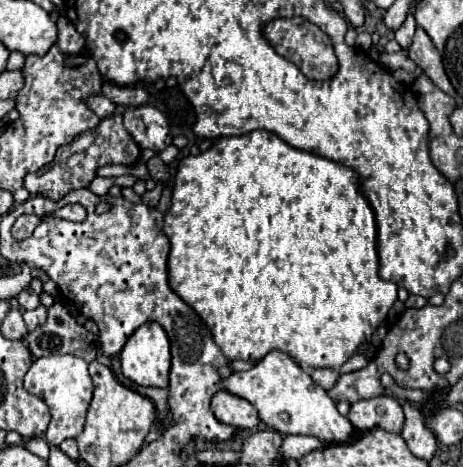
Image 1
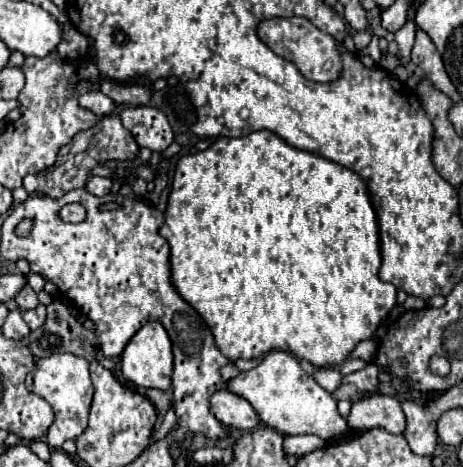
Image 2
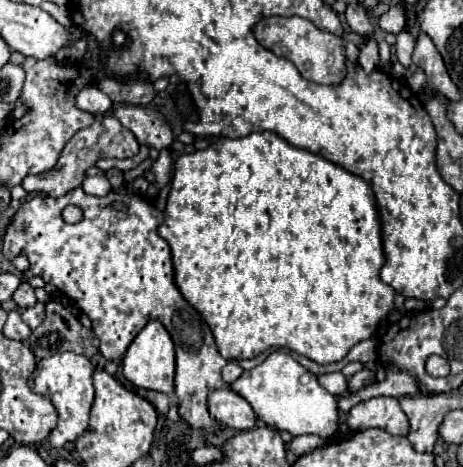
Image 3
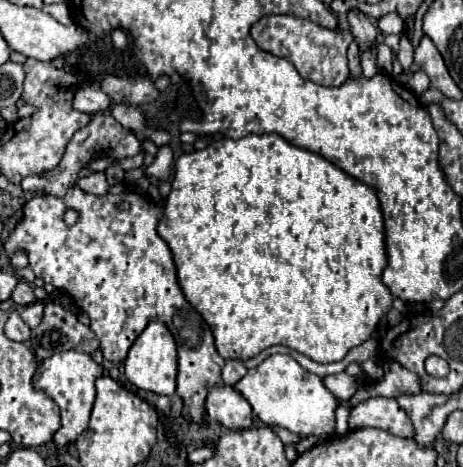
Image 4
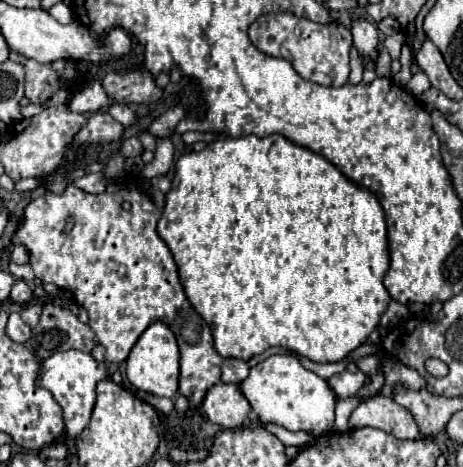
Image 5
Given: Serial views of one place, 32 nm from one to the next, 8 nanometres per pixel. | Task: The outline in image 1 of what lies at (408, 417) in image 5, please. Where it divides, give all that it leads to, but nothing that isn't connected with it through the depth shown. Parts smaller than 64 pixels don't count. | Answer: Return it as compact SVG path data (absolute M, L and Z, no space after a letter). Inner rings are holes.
M390 394L354 402L350 408L348 420L360 432L366 432L372 428L382 428L386 432L398 434L404 428L402 406Z

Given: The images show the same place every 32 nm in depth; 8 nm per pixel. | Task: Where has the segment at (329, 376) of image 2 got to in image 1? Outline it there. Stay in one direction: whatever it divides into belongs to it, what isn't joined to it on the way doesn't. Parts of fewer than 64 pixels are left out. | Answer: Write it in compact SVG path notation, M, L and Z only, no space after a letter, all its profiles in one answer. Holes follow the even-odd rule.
M316 368L312 372L312 378L316 380L316 384L320 384L324 390L330 390L334 388L334 384L338 382L338 372L334 368Z

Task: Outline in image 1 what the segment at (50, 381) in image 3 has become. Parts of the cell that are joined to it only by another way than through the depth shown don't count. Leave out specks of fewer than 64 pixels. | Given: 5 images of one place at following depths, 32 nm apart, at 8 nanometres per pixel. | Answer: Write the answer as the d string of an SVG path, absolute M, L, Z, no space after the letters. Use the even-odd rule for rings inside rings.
M52 354L48 358L34 360L32 368L24 378L26 390L42 398L52 412L52 422L46 430L46 442L58 446L68 438L76 438L86 424L86 412L92 400L92 380L88 374L88 362L72 354Z

